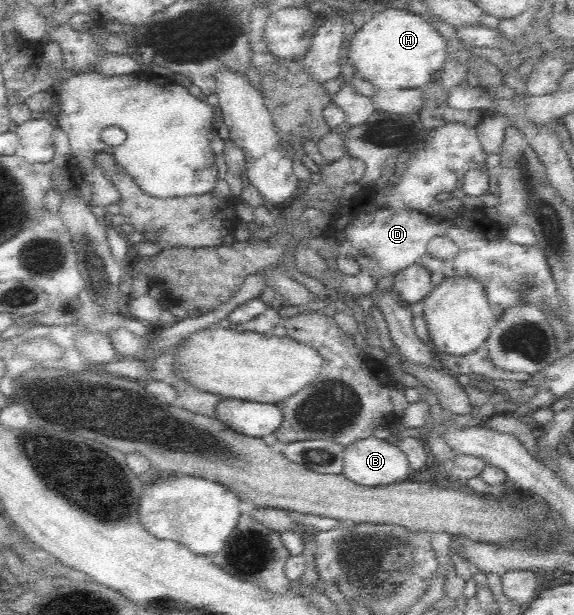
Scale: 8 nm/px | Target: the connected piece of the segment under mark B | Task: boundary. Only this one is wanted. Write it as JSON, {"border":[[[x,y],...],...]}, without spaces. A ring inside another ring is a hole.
{"border":[[[369,436],[364,440],[357,440],[345,447],[341,473],[348,480],[368,487],[394,484],[413,476],[407,454],[404,454],[396,443],[386,442],[385,439],[378,440],[374,436]]]}

